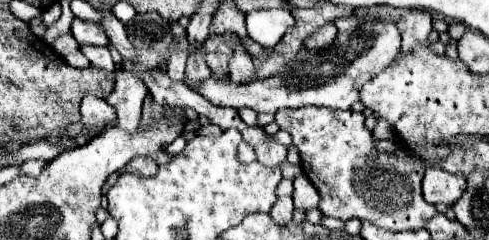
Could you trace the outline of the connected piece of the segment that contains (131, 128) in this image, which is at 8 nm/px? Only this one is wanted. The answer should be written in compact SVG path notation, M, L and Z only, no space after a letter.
M119 68L113 94L105 100L117 110L117 126L125 132L135 132L141 120L141 104L145 98L145 84L131 76L131 72Z

